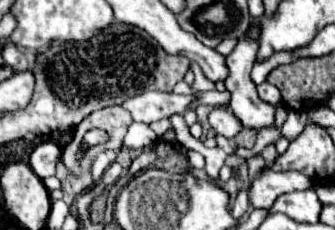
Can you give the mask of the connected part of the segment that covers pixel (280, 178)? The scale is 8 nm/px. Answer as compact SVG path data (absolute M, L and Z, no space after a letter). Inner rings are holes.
M265 167L263 171L259 171L257 179L249 189L249 201L255 209L269 209L277 201L277 197L307 187L313 187L313 181L299 171L275 173L269 167Z

